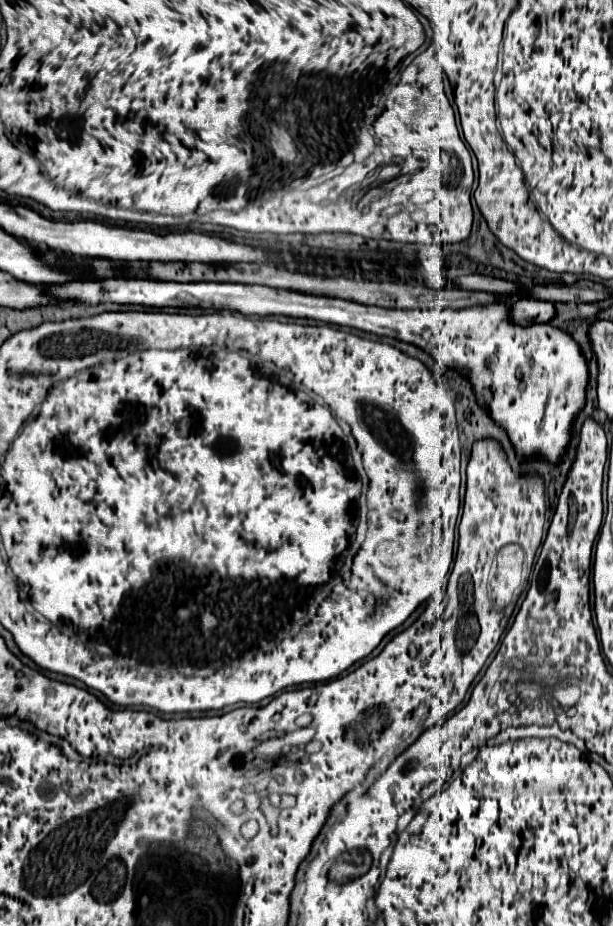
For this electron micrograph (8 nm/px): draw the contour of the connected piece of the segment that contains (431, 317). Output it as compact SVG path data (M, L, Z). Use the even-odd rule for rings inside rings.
M105 279L69 281L67 285L43 285L55 297L79 297L81 305L117 303L145 307L199 307L229 309L243 315L285 315L317 319L335 325L355 327L367 333L395 337L413 343L435 355L441 367L469 369L473 389L489 393L489 413L507 431L517 453L543 455L557 463L571 439L571 421L585 403L587 363L573 337L547 323L519 327L507 317L509 307L493 303L489 307L467 309L385 309L369 307L349 299L309 295L291 289L243 283L175 283L153 279Z

